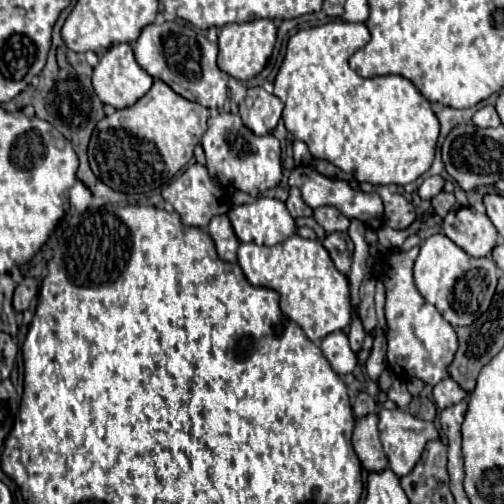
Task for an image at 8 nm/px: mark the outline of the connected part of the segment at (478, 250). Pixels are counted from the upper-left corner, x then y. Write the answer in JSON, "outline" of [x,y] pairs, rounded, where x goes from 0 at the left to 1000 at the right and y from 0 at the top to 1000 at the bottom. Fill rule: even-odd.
{"outline":[[[935,411],[891,419],[879,435],[883,466],[935,510],[966,510],[990,482],[990,462],[966,423]]]}

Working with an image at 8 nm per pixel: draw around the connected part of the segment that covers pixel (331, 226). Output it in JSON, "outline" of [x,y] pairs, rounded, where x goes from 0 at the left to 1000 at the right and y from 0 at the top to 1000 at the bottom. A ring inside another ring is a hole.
{"outline":[[[645,407],[645,411],[629,411],[625,423],[621,423],[625,438],[649,458],[649,462],[661,462],[661,458],[688,458],[692,450],[692,435],[665,411],[657,407]]]}

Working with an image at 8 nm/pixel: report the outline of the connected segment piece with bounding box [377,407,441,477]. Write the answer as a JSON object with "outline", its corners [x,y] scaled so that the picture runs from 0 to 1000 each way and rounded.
{"outline":[[[756,808],[756,812],[748,815],[748,827],[752,827],[752,867],[756,867],[756,883],[760,883],[764,903],[768,903],[768,911],[772,911],[772,927],[780,931],[780,938],[784,938],[788,946],[808,942],[808,938],[823,927],[827,911],[831,911],[835,899],[839,899],[839,887],[843,887],[851,875],[875,871],[863,839],[827,831],[827,827],[819,827],[819,823],[815,823],[812,815],[804,815],[804,812],[764,812],[764,808]]]}

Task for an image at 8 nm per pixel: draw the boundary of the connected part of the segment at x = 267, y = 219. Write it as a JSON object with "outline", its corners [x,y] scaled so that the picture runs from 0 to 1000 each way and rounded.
{"outline":[[[514,391],[498,407],[466,407],[454,435],[474,478],[550,486],[585,462],[585,438],[554,395]]]}

